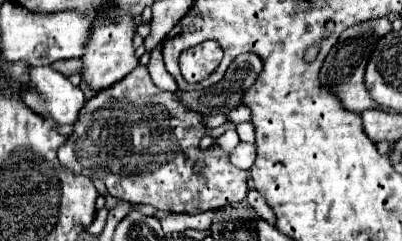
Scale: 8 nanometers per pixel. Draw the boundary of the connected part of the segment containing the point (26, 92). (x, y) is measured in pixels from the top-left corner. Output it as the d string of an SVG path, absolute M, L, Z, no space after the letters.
M31 67L29 75L35 85L23 87L23 101L33 111L53 117L59 125L73 125L85 103L81 87L73 87L67 77L51 67Z

